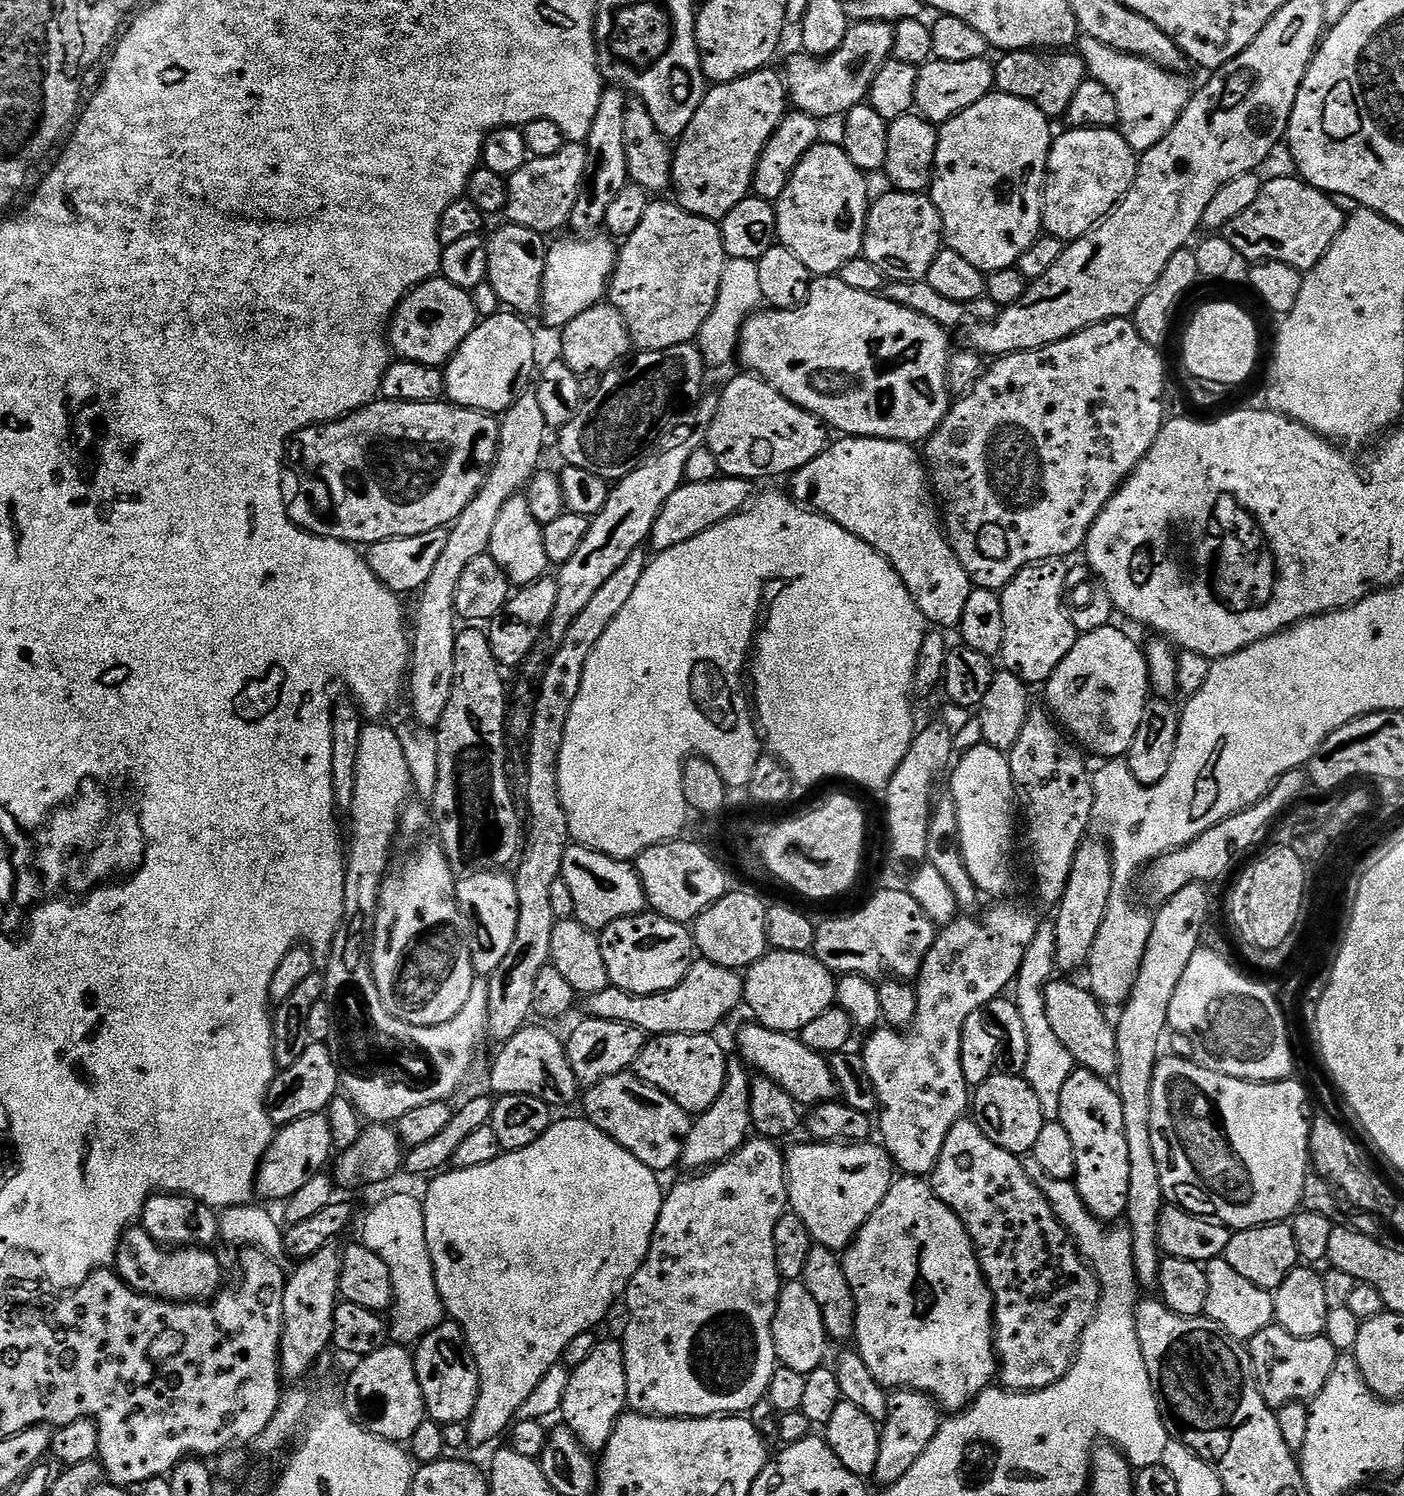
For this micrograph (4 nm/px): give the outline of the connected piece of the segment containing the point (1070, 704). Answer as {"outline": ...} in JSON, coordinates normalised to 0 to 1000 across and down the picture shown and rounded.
{"outline":[[[794,418],[767,424],[762,437],[756,440],[756,443],[746,455],[745,462],[747,471],[746,473],[749,478],[770,501],[776,503],[778,502],[779,505],[783,505],[783,507],[803,506],[808,496],[808,491],[811,491],[811,485],[813,483],[813,475],[819,467],[818,443],[815,439],[815,434]]]}

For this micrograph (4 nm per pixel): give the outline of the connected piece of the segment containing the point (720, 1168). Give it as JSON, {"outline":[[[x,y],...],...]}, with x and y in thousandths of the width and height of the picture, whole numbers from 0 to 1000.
{"outline":[[[536,761],[530,764],[521,773],[517,773],[514,778],[493,785],[491,789],[484,789],[475,795],[472,803],[472,811],[469,811],[469,820],[463,830],[463,836],[454,846],[454,852],[447,858],[447,886],[444,888],[443,898],[446,910],[446,929],[447,941],[459,947],[518,947],[519,945],[535,945],[538,939],[547,932],[548,921],[551,921],[554,910],[551,902],[551,878],[556,867],[557,856],[554,852],[554,844],[551,841],[551,820],[557,814],[561,804],[561,779],[556,765],[551,762]]]}

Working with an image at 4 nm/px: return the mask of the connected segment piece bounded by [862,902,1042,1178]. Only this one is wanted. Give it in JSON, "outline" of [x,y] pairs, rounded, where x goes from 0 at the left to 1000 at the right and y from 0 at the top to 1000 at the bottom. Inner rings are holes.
{"outline":[[[707,603],[707,605],[699,611],[698,615],[695,611],[684,611],[677,617],[672,618],[667,624],[667,629],[665,632],[662,632],[662,635],[660,638],[660,640],[655,646],[655,652],[652,653],[651,660],[652,661],[652,666],[654,667],[654,675],[651,678],[650,684],[646,687],[642,689],[640,687],[633,687],[627,686],[620,691],[621,693],[616,697],[614,700],[614,705],[617,710],[617,718],[620,718],[620,721],[623,723],[623,729],[624,729],[624,737],[625,739],[625,747],[627,746],[627,751],[625,749],[625,759],[628,763],[628,766],[632,769],[632,772],[635,774],[635,777],[645,786],[660,787],[665,782],[668,775],[668,771],[671,771],[671,763],[674,763],[674,758],[677,757],[677,753],[679,753],[679,750],[687,748],[688,744],[691,741],[691,726],[688,723],[688,718],[685,718],[685,686],[688,686],[688,680],[691,680],[691,678],[703,674],[706,668],[709,668],[710,666],[716,662],[715,660],[720,658],[726,651],[726,646],[729,640],[731,638],[731,633],[736,628],[738,620],[742,617],[741,613],[738,613],[738,610],[735,607],[729,607],[726,604],[715,604],[718,603]]]}

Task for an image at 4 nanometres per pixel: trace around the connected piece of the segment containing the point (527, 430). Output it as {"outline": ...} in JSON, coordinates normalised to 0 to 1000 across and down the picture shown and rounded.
{"outline":[[[376,261],[368,265],[361,275],[355,279],[356,295],[355,303],[348,321],[338,330],[338,333],[326,344],[326,346],[319,353],[318,365],[309,378],[306,386],[300,392],[299,402],[296,404],[296,412],[292,414],[292,449],[289,452],[291,465],[293,467],[294,481],[301,486],[310,487],[317,477],[323,457],[323,429],[326,422],[326,412],[323,397],[326,393],[326,386],[338,376],[338,373],[345,371],[349,365],[349,357],[352,354],[355,343],[358,338],[363,336],[382,318],[385,312],[385,304],[387,302],[387,291],[392,289],[389,279],[383,270],[381,261]]]}

